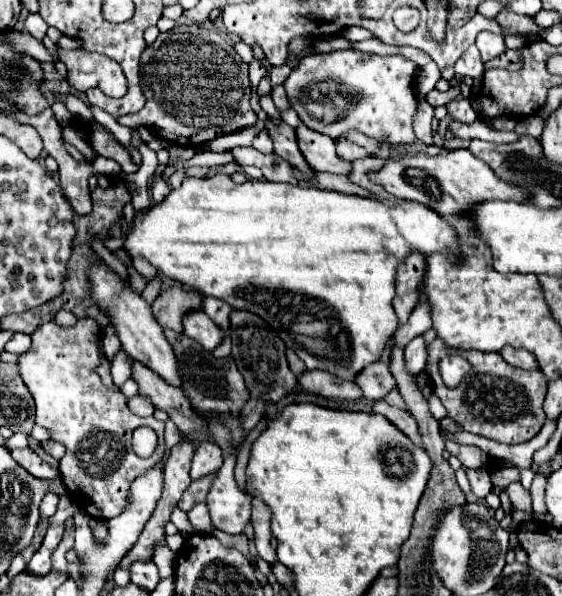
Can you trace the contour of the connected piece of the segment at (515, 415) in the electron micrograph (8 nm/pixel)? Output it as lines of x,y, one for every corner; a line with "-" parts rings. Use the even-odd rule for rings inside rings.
434,339
428,345
428,363
430,381
434,393
444,403
448,417
454,419
458,425
462,425
464,431
482,435
486,439
494,439
498,443
514,445
514,443
526,443
532,437
536,437
546,421
542,401
546,397
546,377
540,369
524,371
518,367
508,365
498,353
482,353
482,351
460,351
450,349
446,343
-
446,355
460,355
472,365
472,373
468,375
468,381
464,387
446,387
438,363

